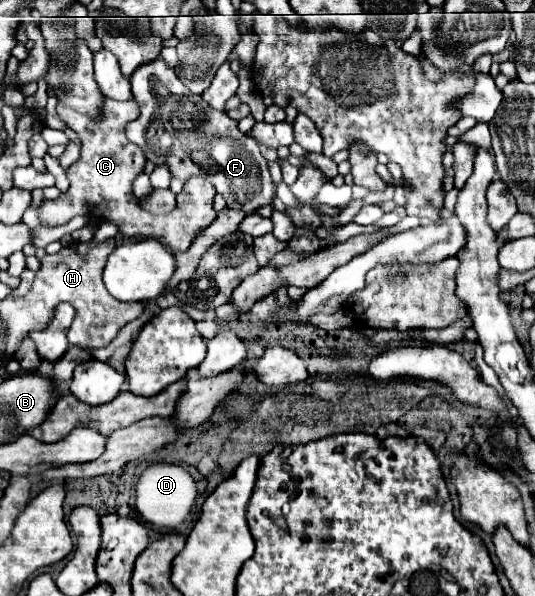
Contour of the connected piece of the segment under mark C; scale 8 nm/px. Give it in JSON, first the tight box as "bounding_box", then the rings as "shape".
{"bounding_box":[39,98,215,254],"shape":[[[103,98],[99,116],[87,116],[71,110],[63,102],[57,102],[57,116],[79,136],[81,158],[67,168],[67,178],[71,182],[69,190],[57,200],[43,202],[39,218],[45,226],[59,226],[69,222],[73,216],[87,216],[99,222],[113,222],[123,238],[155,238],[163,242],[173,254],[177,254],[191,246],[197,230],[209,226],[215,220],[215,186],[205,176],[195,174],[185,182],[183,190],[177,194],[177,206],[169,214],[151,214],[135,198],[131,184],[143,172],[145,154],[137,144],[127,140],[125,124],[139,116],[137,102]]]}

